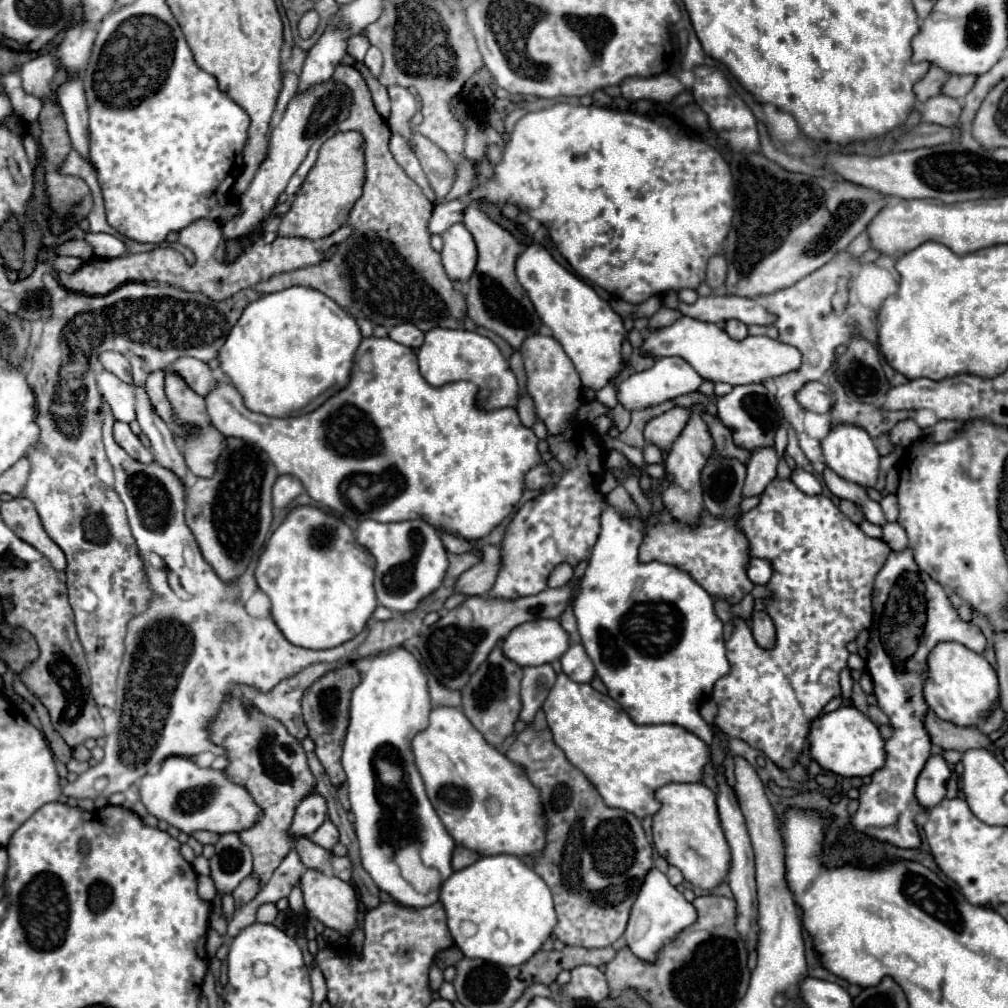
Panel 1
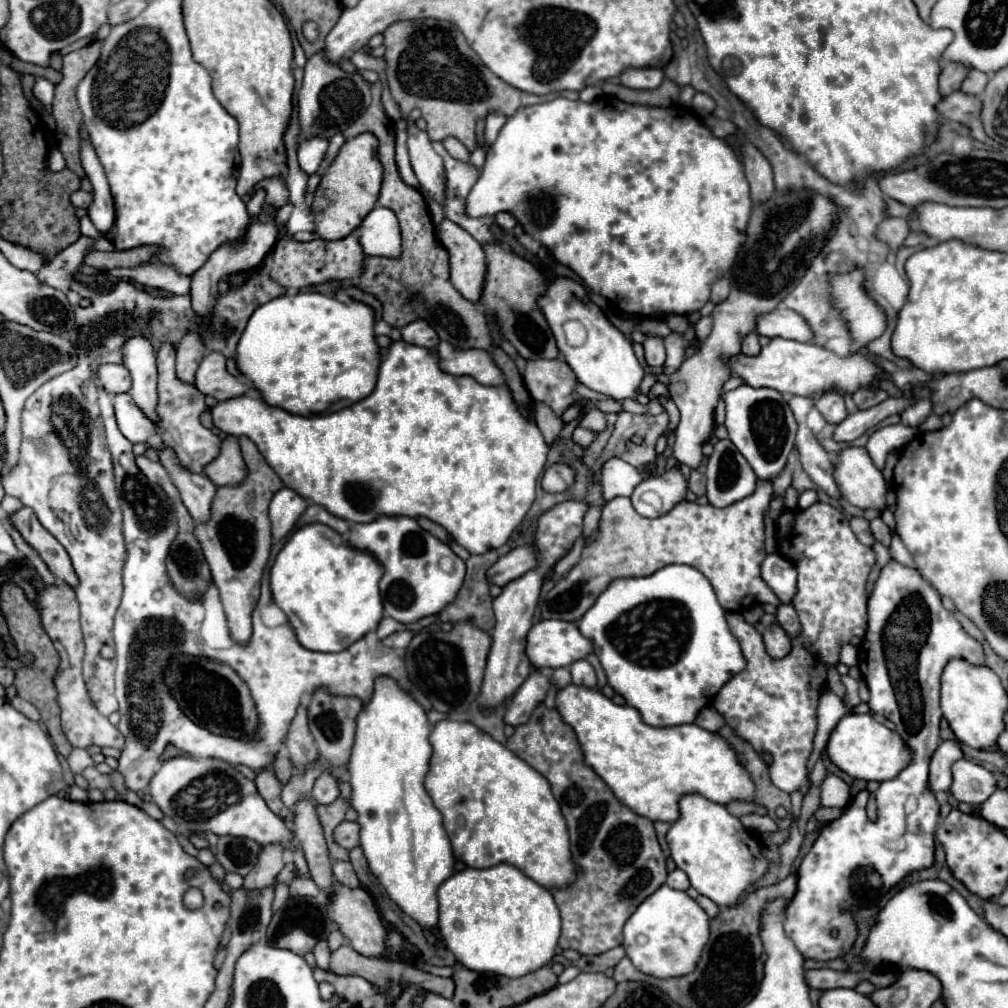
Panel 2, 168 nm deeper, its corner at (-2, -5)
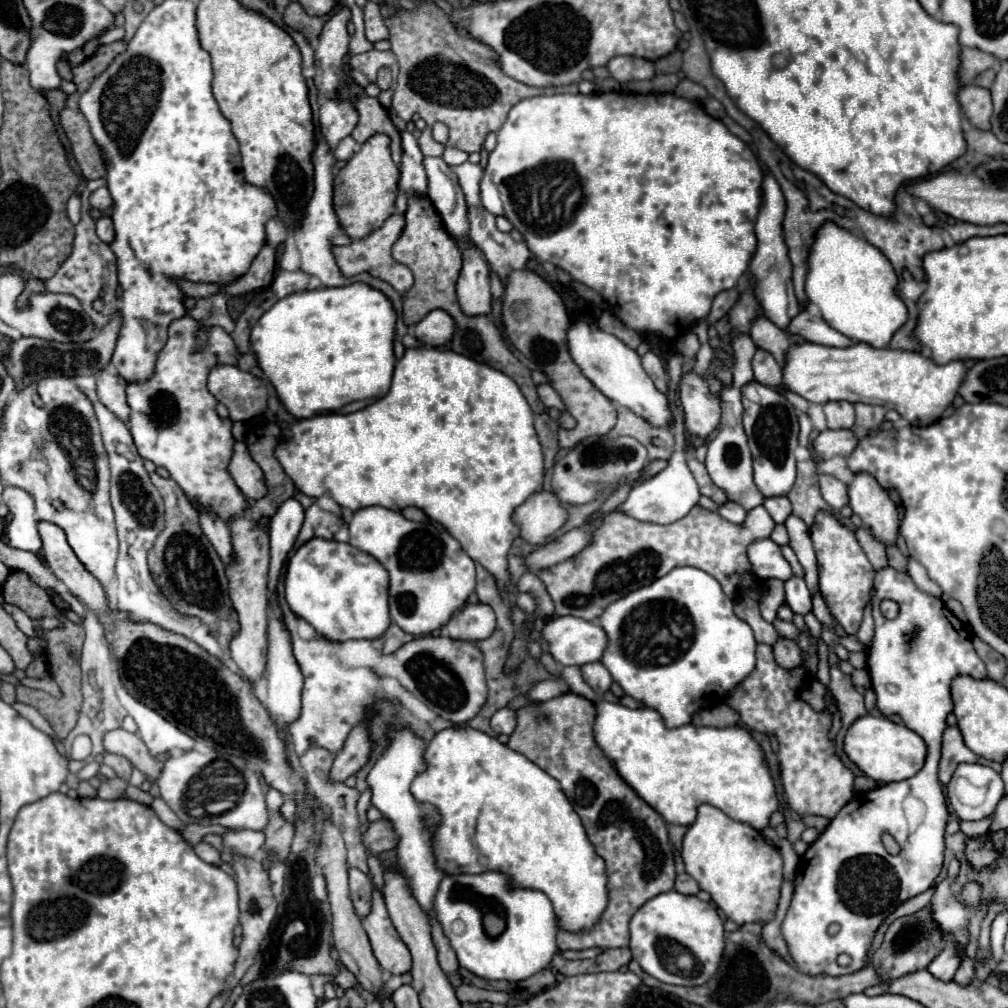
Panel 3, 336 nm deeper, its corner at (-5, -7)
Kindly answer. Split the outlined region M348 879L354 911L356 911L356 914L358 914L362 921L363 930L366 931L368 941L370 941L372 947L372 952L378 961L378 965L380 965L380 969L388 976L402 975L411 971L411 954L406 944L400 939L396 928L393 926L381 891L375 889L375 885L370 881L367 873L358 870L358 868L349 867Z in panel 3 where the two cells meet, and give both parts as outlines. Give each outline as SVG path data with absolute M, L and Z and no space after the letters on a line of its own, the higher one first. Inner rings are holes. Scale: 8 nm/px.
M358 868L348 869L349 891L354 911L362 919L371 910L371 895L375 885L368 878L367 873Z
M373 889L371 910L361 921L374 957L383 973L390 976L402 975L411 971L411 954L394 928L383 894L378 889Z

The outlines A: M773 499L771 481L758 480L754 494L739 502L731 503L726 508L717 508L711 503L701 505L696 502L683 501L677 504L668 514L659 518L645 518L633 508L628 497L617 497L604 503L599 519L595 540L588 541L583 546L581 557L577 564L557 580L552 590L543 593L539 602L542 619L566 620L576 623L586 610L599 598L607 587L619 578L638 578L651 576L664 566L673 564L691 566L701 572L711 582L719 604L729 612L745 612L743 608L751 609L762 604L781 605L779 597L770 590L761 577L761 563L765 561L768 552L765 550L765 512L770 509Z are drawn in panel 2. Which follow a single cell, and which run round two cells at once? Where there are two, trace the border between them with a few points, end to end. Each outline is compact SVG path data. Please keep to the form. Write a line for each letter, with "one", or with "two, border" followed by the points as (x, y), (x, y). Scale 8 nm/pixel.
A: one

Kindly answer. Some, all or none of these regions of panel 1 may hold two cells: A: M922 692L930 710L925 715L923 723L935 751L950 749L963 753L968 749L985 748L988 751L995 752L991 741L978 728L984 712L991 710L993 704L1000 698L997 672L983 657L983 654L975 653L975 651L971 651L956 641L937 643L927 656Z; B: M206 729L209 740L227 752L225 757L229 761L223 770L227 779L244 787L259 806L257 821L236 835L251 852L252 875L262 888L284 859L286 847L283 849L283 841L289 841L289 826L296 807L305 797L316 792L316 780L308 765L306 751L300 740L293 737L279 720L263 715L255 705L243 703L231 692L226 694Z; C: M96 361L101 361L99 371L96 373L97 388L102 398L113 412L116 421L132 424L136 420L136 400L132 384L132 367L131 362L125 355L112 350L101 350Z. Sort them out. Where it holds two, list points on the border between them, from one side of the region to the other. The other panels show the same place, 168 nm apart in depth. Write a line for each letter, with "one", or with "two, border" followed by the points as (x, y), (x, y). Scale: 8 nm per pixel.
A: two, border (930, 710), (941, 718), (961, 726), (977, 726)
B: one
C: two, border (101, 368), (104, 367), (130, 385)

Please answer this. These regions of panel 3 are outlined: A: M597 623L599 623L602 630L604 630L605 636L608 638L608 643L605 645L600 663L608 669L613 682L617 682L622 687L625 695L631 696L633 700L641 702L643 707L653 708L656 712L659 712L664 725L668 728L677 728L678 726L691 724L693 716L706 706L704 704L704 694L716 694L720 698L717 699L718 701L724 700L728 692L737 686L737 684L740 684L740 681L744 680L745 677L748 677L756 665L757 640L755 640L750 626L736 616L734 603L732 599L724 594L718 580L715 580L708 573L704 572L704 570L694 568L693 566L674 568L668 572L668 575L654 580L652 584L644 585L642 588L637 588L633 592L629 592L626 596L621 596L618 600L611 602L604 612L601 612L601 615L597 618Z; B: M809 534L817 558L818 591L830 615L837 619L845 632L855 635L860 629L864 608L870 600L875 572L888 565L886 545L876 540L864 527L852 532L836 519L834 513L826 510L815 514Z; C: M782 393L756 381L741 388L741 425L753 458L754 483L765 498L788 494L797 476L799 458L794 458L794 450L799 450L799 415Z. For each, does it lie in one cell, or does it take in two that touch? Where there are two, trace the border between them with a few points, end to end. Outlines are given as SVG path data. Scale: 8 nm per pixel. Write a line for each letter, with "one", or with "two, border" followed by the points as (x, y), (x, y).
A: one
B: two, border (855, 532), (857, 542), (876, 570)
C: one

